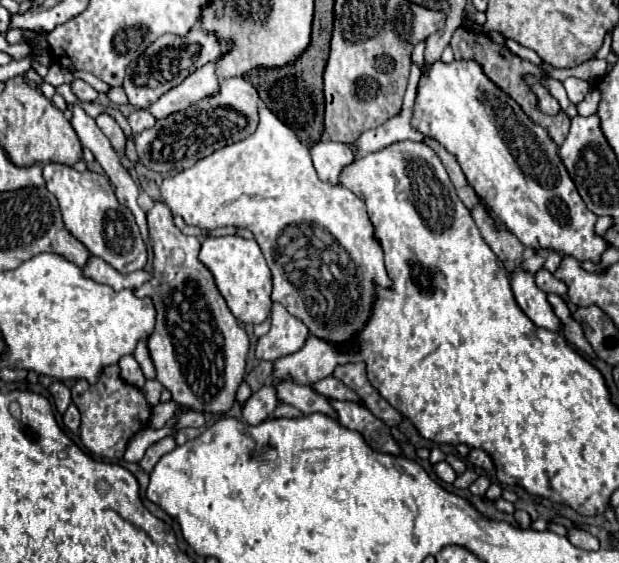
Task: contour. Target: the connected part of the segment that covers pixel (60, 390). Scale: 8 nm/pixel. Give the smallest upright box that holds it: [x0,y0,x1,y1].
[49,383,71,413]

